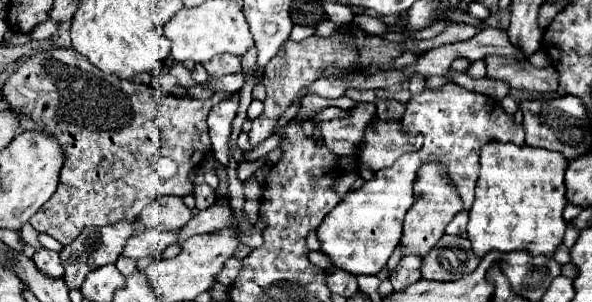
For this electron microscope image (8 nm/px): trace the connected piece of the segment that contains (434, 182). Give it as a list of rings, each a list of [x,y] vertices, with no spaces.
[[[429,161],[419,167],[419,175],[413,183],[413,189],[415,189],[415,203],[407,211],[405,223],[403,223],[403,237],[401,237],[403,255],[407,255],[407,253],[427,255],[427,251],[431,247],[435,247],[435,243],[441,239],[441,235],[443,235],[447,223],[453,219],[453,215],[463,209],[463,201],[459,199],[459,191],[453,185],[451,177],[447,175],[445,165],[439,161]]]

